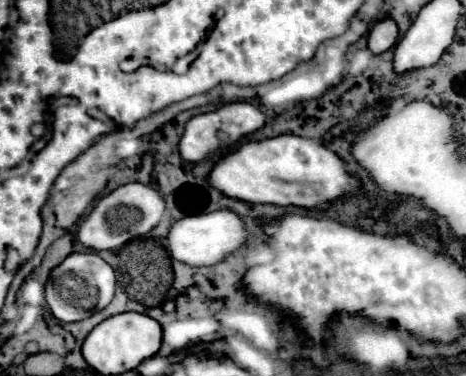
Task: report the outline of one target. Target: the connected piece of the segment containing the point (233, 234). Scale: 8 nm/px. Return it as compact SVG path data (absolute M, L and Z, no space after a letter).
M215 211L205 215L187 215L169 227L167 233L167 249L173 253L173 259L187 265L215 265L223 261L223 257L237 247L241 247L247 239L247 231L243 221L231 211Z

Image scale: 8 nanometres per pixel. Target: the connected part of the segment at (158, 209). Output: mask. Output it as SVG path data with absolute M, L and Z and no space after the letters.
M129 183L129 185L123 185L115 191L111 191L105 197L101 197L93 205L89 215L79 223L75 237L81 245L91 247L95 251L115 249L115 247L121 247L123 243L127 243L133 237L149 233L159 223L163 209L165 209L163 197L157 191L145 187L143 183Z

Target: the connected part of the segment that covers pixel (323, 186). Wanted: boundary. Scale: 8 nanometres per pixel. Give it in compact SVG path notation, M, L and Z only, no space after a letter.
M277 135L243 143L213 165L207 181L211 187L233 199L283 207L297 205L305 209L327 209L329 201L357 191L357 181L347 173L345 163L329 147L295 135Z

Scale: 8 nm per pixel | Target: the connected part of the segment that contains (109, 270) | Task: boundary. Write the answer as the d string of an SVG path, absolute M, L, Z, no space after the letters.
M71 253L49 275L49 281L45 285L47 305L49 305L51 313L63 323L81 321L81 319L91 317L95 311L105 309L111 303L111 299L115 295L115 285L117 285L117 279L115 279L113 267L109 263L105 263L99 255Z

